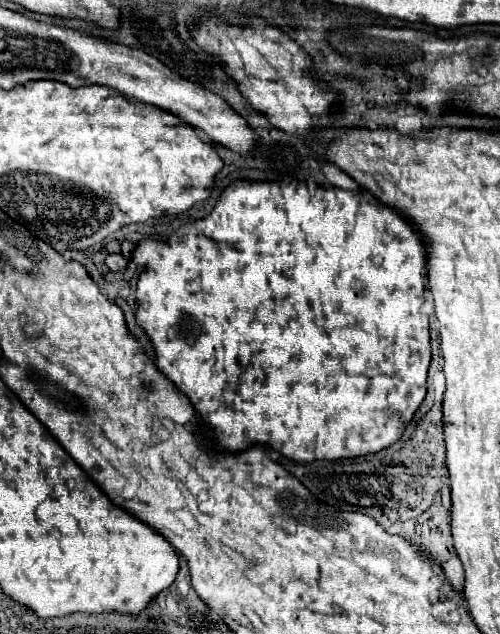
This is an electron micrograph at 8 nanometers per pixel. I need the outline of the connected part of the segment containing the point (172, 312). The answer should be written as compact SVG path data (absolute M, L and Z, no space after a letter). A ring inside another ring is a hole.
M235 182L221 194L211 216L199 222L185 224L165 242L143 240L133 252L133 260L143 266L135 292L135 320L153 344L153 362L157 370L165 374L191 400L195 412L203 418L211 431L212 447L216 450L237 454L249 450L255 444L263 444L277 452L283 450L283 456L295 462L343 460L375 454L389 448L401 438L405 430L403 414L407 412L409 424L413 420L413 414L425 400L431 348L429 320L425 314L419 312L425 302L423 294L427 268L423 242L419 240L419 234L411 226L407 226L407 220L395 216L395 212L391 212L389 208L377 210L377 202L373 198L359 196L341 188L317 188L311 198L307 186L297 182ZM203 224L219 224L219 240L205 234Z

